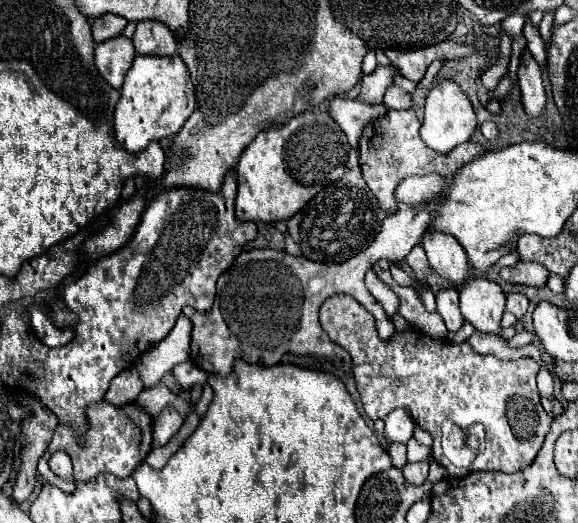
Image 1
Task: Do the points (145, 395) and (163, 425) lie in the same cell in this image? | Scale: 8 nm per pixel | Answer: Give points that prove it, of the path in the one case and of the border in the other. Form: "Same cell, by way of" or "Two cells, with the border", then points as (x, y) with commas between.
Two cells, with the border (155, 417), (158, 417), (160, 415), (160, 412), (162, 412), (169, 406), (174, 407), (180, 414), (183, 414), (185, 417)

